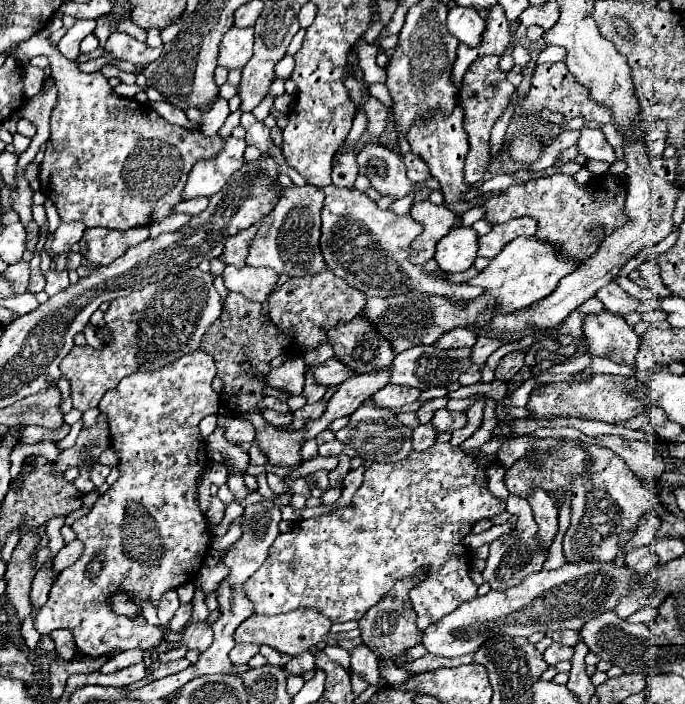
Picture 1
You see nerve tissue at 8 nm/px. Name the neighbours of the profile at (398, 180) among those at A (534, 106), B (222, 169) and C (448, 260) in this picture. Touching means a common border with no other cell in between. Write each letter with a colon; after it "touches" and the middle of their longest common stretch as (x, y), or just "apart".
A: apart
B: apart
C: apart

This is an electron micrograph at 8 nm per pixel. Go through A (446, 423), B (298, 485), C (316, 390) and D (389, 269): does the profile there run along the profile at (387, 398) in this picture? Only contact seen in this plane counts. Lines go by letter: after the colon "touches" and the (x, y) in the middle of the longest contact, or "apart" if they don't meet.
A: apart
B: apart
C: apart
D: apart

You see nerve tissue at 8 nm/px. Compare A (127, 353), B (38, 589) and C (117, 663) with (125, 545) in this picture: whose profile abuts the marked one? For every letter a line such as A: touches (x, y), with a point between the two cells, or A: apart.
A: touches (144, 370)
B: touches (50, 590)
C: touches (132, 649)

